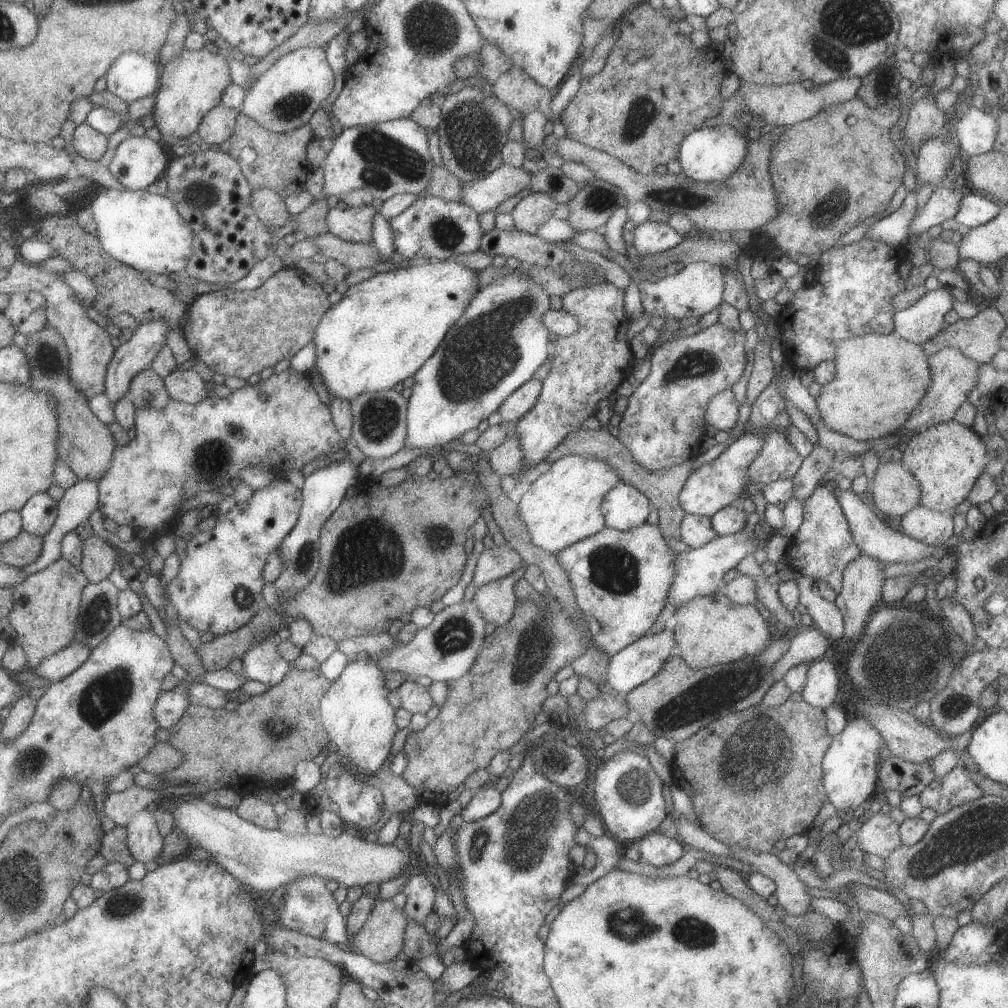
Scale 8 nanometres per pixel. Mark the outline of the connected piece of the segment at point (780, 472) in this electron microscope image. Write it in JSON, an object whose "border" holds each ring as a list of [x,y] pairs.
{"border":[[[779,427],[755,428],[752,432],[763,434],[763,446],[747,470],[749,483],[766,485],[771,481],[792,479],[802,458],[789,444],[785,434]]]}

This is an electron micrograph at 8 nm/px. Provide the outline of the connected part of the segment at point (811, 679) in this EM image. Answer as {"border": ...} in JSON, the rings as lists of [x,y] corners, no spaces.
{"border":[[[829,660],[813,661],[807,670],[807,680],[800,691],[801,698],[811,706],[825,710],[835,704],[835,695],[839,690],[837,666]]]}

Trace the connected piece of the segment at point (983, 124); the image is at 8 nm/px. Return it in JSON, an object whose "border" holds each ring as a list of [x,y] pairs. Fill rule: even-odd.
{"border":[[[969,107],[955,126],[955,136],[963,157],[971,157],[992,150],[997,134],[995,115]]]}

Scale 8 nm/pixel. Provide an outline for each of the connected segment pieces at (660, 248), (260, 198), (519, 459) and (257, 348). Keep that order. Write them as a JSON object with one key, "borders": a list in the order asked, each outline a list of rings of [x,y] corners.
{"borders":[[[[647,221],[634,227],[631,230],[631,234],[633,234],[631,244],[635,248],[638,256],[665,252],[665,250],[677,246],[684,239],[668,223]]],[[[268,188],[251,191],[251,208],[257,218],[266,226],[274,226],[277,230],[290,218],[283,199]]],[[[511,432],[497,448],[488,452],[487,467],[499,477],[513,476],[523,469],[523,454],[514,433]]],[[[284,266],[269,276],[259,288],[239,291],[221,286],[215,291],[195,295],[189,304],[189,317],[185,318],[180,329],[193,356],[201,360],[209,370],[224,378],[233,376],[247,380],[267,366],[275,366],[283,359],[290,359],[311,342],[313,330],[329,306],[321,284],[305,277],[303,271],[293,266]]]]}

